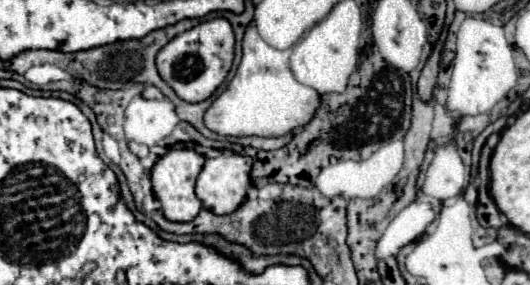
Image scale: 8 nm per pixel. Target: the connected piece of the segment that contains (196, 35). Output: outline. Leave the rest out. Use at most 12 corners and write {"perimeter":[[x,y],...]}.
{"perimeter":[[214,18],[170,40],[158,72],[202,102],[224,82],[234,32]]}

